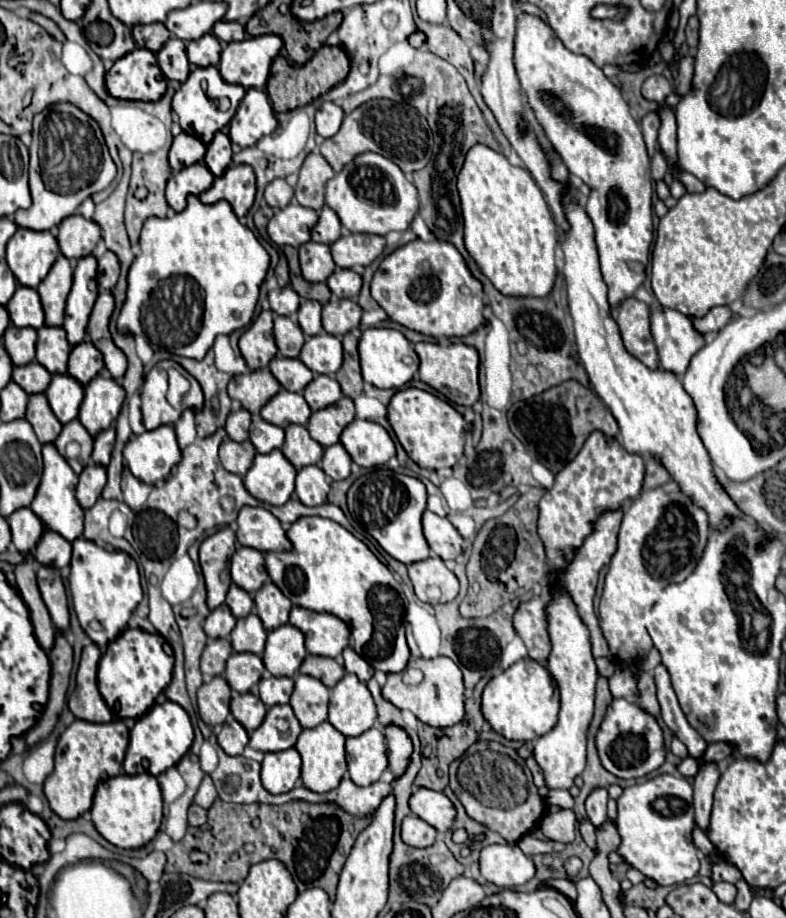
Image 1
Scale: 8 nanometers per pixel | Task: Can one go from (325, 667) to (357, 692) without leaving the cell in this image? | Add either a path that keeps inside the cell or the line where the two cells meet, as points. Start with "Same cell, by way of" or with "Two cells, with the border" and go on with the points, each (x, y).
Two cells, with the border (330, 689), (346, 673)

